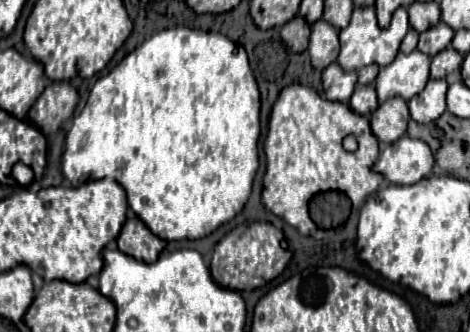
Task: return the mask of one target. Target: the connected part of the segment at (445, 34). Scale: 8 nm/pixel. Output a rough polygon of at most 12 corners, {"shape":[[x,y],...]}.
{"shape":[[444,21],[420,35],[418,49],[430,57],[452,43]]}

